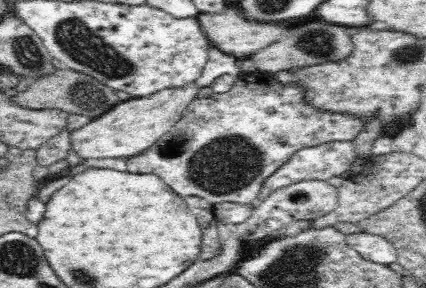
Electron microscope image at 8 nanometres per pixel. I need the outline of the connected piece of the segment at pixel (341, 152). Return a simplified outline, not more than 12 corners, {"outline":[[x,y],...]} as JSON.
{"outline":[[353,142],[305,147],[264,183],[255,204],[306,179],[328,181],[361,158]]}

